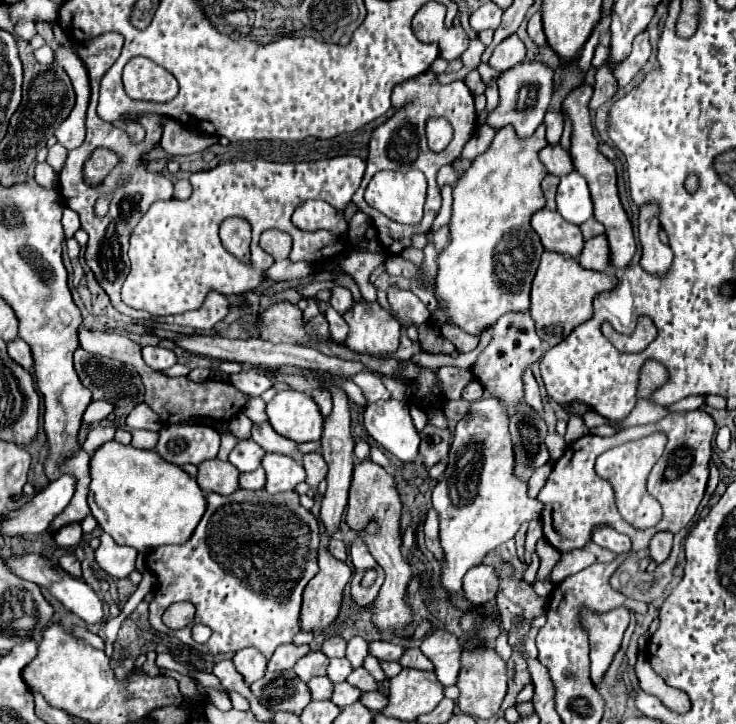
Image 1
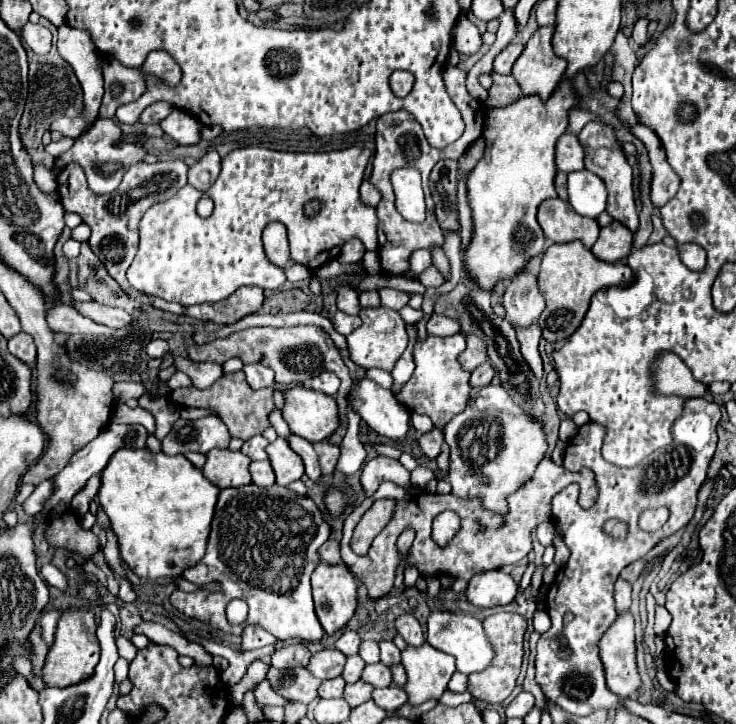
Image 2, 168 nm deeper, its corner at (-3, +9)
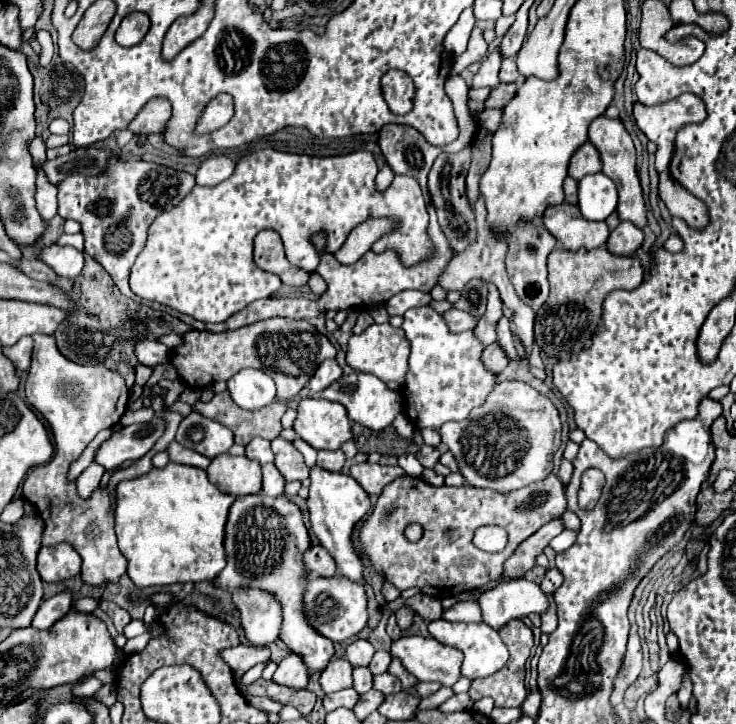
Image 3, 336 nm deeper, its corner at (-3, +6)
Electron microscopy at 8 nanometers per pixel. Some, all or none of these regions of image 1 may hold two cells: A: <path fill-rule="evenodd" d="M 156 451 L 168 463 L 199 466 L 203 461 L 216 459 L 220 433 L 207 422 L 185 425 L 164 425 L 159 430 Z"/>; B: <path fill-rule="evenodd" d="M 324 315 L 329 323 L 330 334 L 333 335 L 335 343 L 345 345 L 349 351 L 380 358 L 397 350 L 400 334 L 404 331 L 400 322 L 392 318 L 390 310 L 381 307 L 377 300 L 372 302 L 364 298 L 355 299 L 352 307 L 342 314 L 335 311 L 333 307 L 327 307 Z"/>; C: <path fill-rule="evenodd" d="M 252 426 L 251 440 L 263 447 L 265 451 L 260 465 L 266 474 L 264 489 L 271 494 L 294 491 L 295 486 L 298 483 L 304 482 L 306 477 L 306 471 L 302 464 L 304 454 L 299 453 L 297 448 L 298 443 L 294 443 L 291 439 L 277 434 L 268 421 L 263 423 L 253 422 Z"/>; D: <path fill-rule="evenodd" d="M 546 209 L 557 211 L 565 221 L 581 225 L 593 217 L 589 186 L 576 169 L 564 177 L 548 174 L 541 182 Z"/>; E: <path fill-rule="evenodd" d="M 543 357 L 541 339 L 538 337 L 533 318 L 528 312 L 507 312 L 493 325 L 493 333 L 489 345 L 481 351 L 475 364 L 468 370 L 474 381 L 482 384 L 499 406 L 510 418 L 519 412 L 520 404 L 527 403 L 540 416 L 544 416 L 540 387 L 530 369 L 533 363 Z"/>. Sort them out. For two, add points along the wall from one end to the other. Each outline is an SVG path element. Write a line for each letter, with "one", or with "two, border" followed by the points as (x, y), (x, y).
A: one
B: two, border (342, 314), (342, 319), (347, 326), (347, 334), (343, 344)
C: two, border (265, 452), (276, 451), (288, 454), (301, 462)
D: two, border (560, 177), (555, 194), (556, 209)
E: two, border (529, 368), (522, 375), (524, 401)

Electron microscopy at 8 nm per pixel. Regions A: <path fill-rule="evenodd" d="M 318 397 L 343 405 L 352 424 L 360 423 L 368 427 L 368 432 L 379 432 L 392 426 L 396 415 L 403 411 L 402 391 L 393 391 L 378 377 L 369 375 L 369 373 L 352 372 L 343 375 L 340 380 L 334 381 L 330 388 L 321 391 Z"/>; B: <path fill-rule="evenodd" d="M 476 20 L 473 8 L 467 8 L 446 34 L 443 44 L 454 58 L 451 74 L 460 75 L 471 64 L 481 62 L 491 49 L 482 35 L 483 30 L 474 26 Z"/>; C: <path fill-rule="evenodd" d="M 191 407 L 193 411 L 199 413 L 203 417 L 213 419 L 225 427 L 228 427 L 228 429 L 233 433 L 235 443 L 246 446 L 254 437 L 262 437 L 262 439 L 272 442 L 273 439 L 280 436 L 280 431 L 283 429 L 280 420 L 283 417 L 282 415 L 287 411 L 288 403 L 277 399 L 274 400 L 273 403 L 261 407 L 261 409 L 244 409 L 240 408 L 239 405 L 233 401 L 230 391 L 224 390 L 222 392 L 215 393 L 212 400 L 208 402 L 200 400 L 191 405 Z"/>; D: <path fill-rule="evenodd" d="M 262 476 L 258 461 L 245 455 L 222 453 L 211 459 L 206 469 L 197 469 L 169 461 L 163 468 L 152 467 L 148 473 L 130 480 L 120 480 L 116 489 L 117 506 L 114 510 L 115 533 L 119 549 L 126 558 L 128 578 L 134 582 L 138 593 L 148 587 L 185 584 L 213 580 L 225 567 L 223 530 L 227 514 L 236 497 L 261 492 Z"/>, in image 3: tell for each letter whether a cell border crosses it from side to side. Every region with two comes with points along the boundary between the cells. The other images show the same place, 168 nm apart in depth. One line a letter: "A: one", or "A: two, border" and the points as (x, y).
A: one
B: two, border (474, 26), (469, 34), (466, 48), (454, 59)
C: one
D: two, border (205, 469), (207, 478), (221, 492), (226, 492), (235, 497)

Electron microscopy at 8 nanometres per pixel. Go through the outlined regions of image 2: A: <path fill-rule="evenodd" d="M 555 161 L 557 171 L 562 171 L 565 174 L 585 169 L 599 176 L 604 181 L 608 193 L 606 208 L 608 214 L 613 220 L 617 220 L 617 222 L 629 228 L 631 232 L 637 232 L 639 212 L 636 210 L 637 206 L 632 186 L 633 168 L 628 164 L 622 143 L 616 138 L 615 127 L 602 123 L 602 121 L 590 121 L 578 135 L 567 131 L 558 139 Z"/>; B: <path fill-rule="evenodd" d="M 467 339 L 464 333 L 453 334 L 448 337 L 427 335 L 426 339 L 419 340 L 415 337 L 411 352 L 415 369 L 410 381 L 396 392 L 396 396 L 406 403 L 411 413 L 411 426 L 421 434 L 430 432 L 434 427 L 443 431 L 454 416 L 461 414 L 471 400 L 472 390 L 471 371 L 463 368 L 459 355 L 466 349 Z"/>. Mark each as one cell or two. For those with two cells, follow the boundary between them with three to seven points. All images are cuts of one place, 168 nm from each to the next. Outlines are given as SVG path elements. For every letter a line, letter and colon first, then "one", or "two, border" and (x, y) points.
A: two, border (578, 135), (577, 138), (584, 153), (585, 168)
B: two, border (411, 413), (416, 412), (427, 415), (435, 426)

